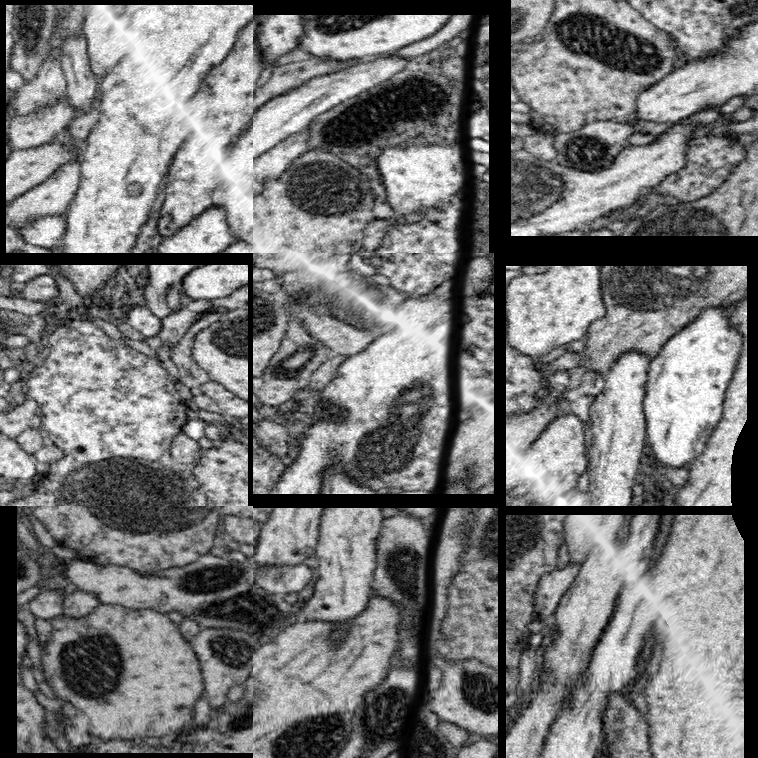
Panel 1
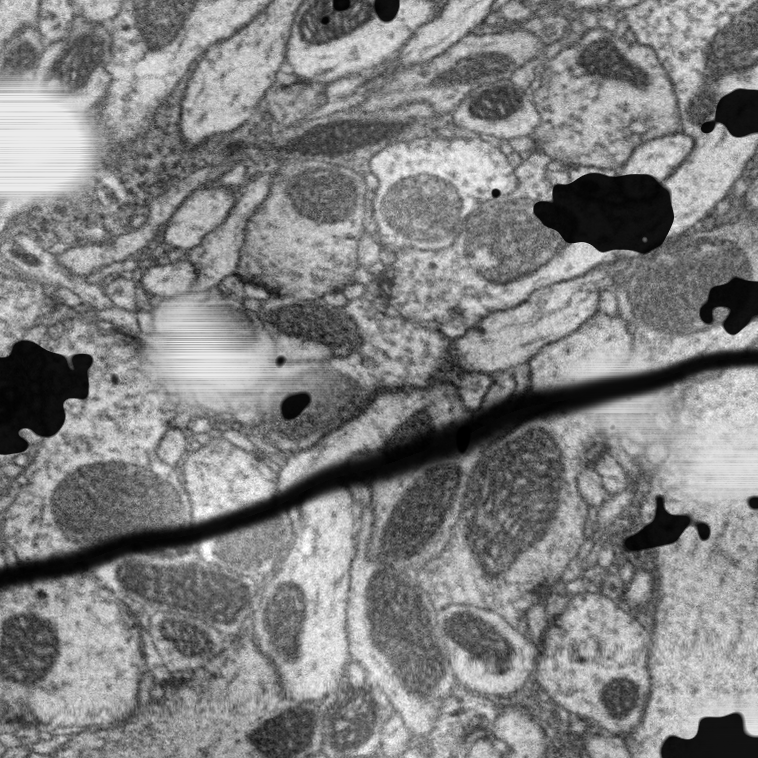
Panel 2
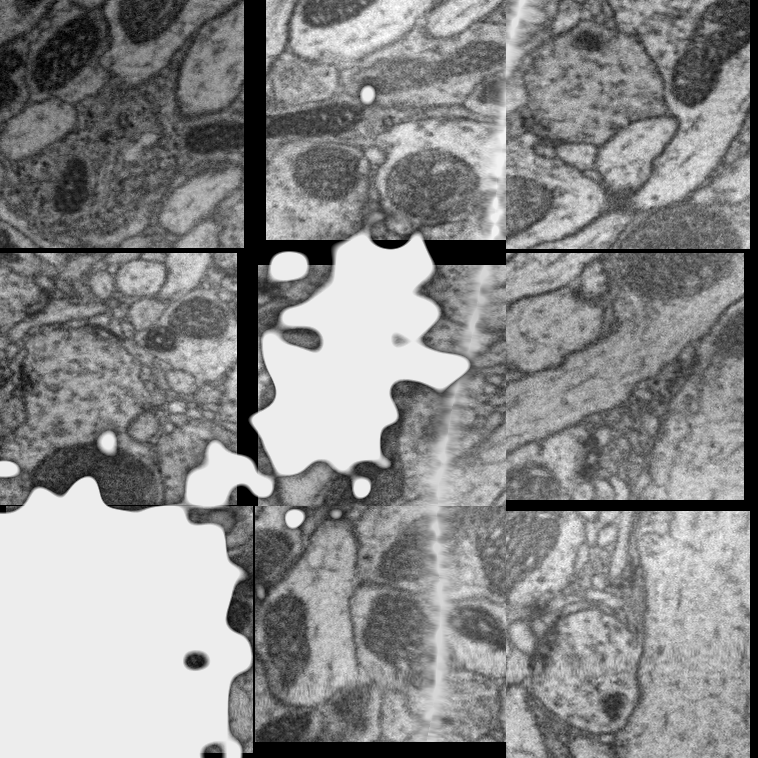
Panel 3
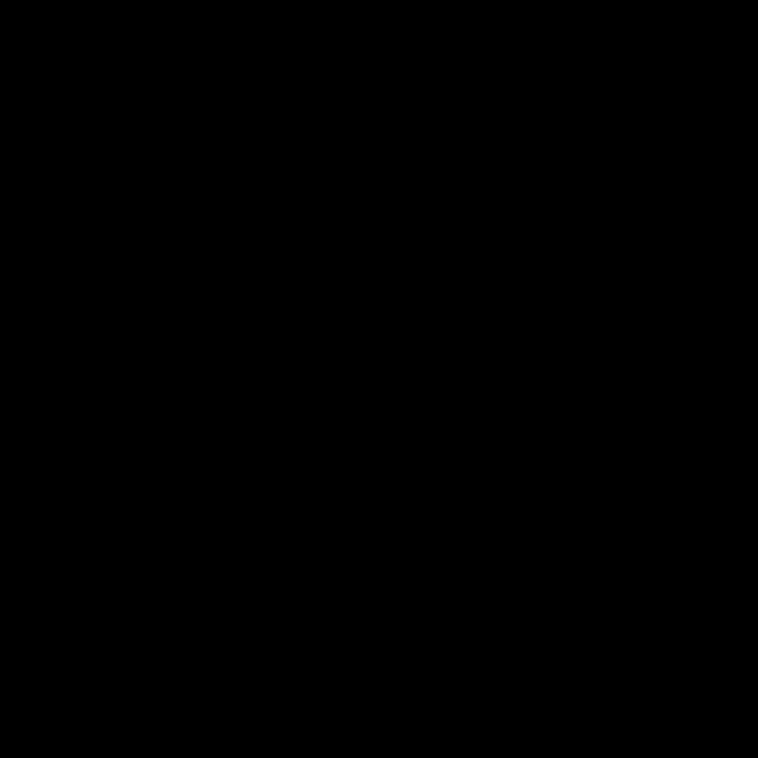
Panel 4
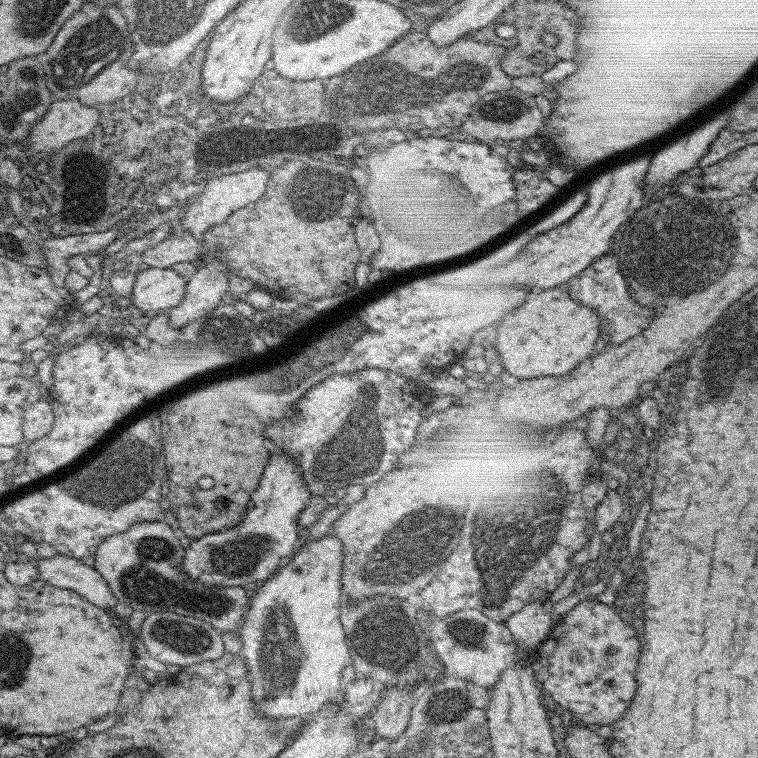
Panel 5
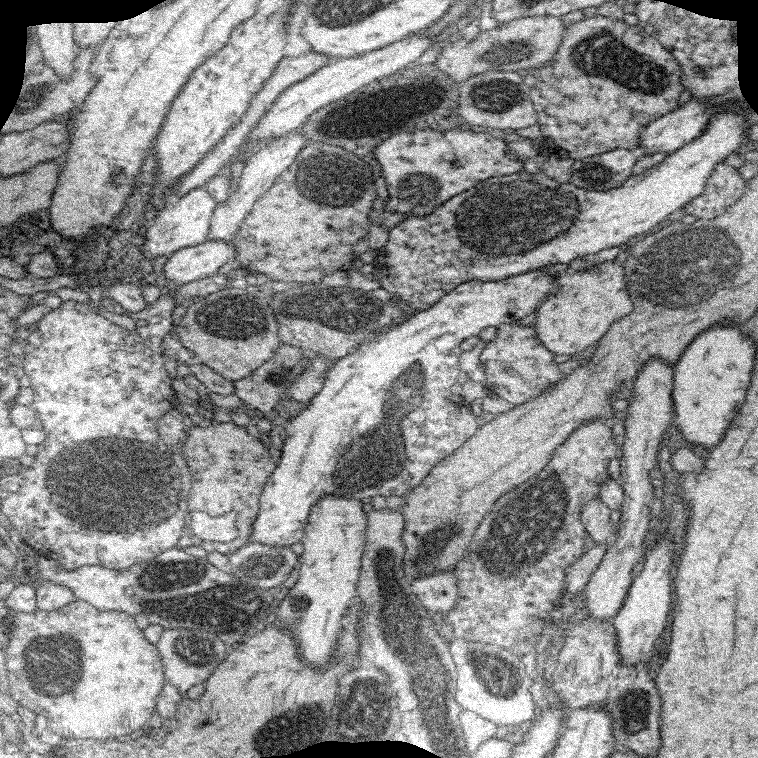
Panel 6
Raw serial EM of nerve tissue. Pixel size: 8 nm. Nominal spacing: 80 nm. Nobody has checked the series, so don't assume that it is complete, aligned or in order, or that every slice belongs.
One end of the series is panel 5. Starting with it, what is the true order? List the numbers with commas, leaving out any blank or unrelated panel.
5, 3, 2, 6, 1

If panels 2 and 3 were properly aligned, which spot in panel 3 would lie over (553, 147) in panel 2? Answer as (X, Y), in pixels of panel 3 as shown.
(542, 126)

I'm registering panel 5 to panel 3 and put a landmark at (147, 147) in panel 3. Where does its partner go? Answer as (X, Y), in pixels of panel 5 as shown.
(163, 156)

